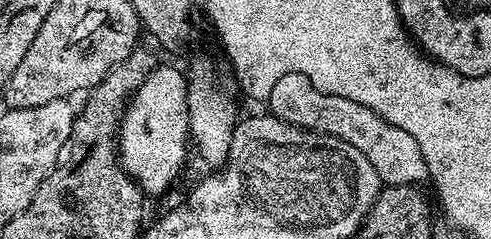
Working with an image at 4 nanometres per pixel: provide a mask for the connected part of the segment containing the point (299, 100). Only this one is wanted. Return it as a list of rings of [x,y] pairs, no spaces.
[[[285,73],[277,85],[269,93],[265,101],[270,114],[276,115],[281,121],[293,124],[294,127],[304,127],[307,131],[321,131],[324,135],[332,135],[341,141],[349,141],[353,149],[365,153],[365,161],[377,169],[380,180],[384,184],[397,183],[422,184],[422,179],[428,178],[425,157],[421,157],[421,145],[405,133],[397,125],[385,121],[373,109],[365,109],[357,105],[357,101],[349,101],[345,97],[327,95],[317,90],[301,73]]]

